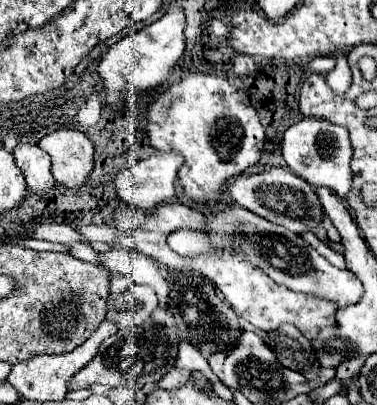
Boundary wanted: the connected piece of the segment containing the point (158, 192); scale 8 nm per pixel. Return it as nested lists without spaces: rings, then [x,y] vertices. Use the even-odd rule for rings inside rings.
[[[158,151],[156,155],[146,157],[146,159],[140,159],[134,165],[128,165],[126,169],[122,169],[116,175],[116,181],[114,181],[116,191],[118,191],[118,195],[128,205],[134,205],[134,207],[138,207],[142,211],[150,211],[156,205],[166,203],[166,201],[170,201],[174,197],[174,191],[176,191],[176,173],[178,173],[180,165],[182,165],[180,153]]]

